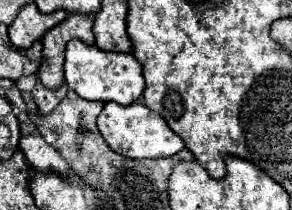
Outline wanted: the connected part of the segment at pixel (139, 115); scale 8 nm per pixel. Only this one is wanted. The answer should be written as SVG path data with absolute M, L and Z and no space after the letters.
M106 103L98 115L98 129L116 153L130 159L172 157L184 149L184 141L168 127L168 123L164 123L164 119L154 111L148 111L148 107L142 103L132 103L126 107L118 103Z

